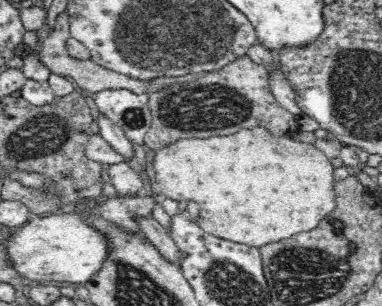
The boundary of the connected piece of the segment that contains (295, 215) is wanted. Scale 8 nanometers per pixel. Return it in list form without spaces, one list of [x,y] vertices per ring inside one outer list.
[[[264,127],[242,129],[230,136],[180,140],[159,148],[153,166],[162,198],[176,200],[181,206],[189,200],[198,202],[200,212],[196,224],[204,232],[257,249],[316,228],[318,222],[336,208],[335,168],[328,156],[314,145],[272,135]]]

